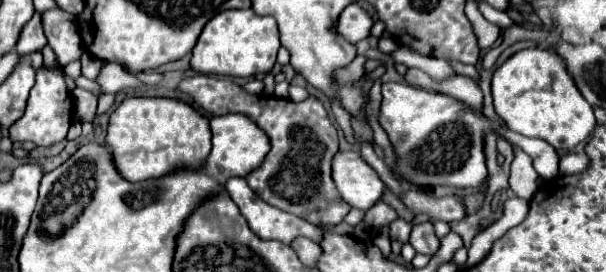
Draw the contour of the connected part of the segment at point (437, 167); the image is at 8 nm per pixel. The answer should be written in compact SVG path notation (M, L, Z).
M384 83L382 85L382 107L378 117L382 129L388 133L396 155L398 169L396 177L430 187L430 185L452 185L452 187L480 187L486 177L486 157L484 157L484 135L496 133L504 137L510 145L524 149L532 157L534 169L542 179L552 179L558 175L558 155L552 145L540 139L528 139L520 133L510 131L506 125L488 119L484 113L474 111L466 103L442 95L428 93L424 89L406 83Z

